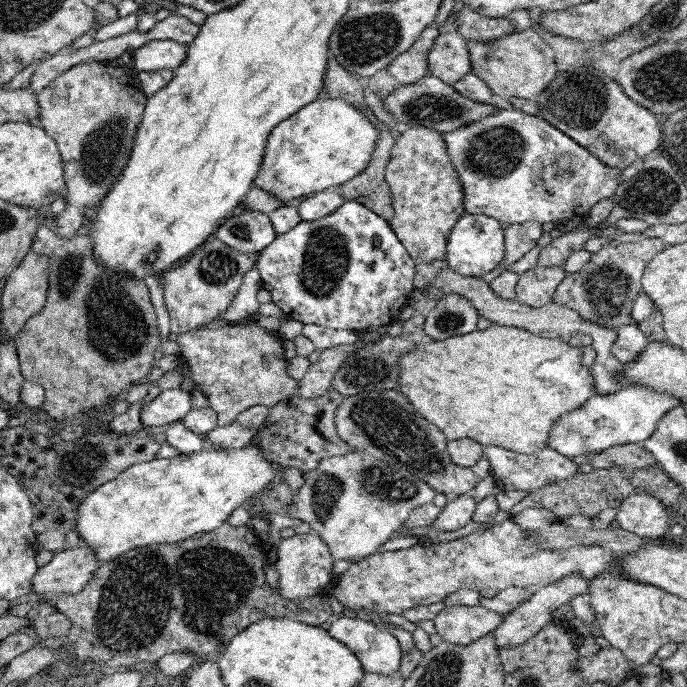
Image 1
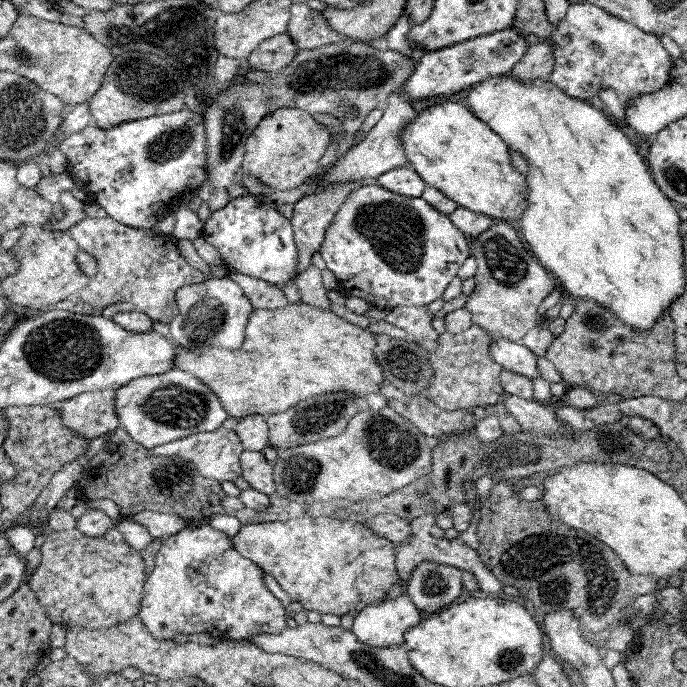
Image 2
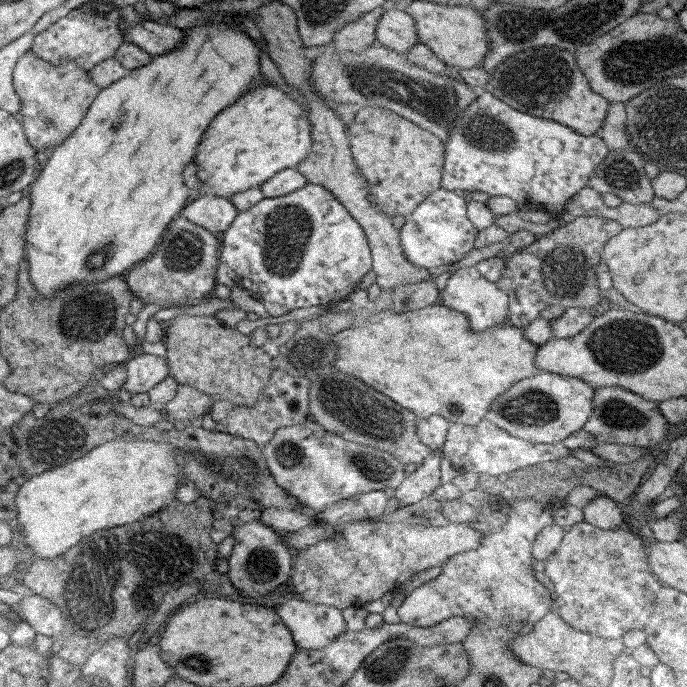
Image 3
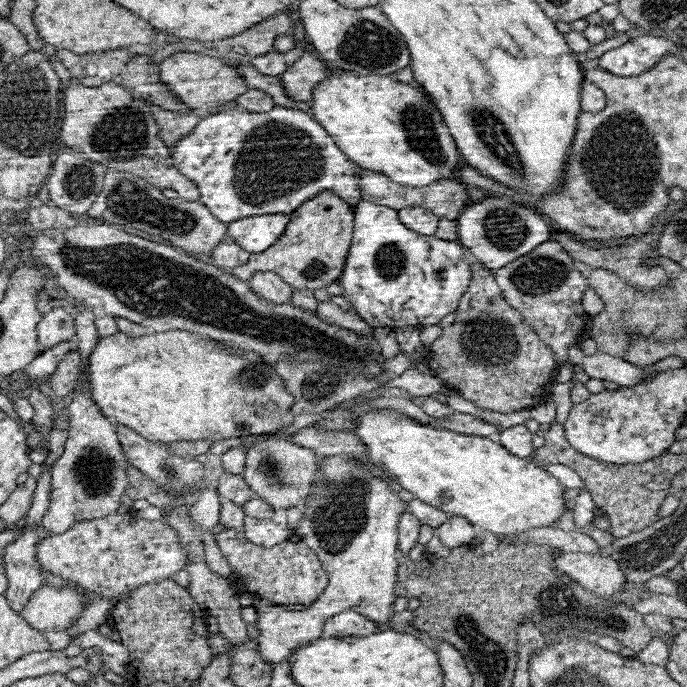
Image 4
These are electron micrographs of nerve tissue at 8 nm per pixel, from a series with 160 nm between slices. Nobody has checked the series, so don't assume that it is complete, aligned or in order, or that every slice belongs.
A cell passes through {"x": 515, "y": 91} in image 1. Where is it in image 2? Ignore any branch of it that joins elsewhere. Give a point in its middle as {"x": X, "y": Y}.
{"x": 236, "y": 35}

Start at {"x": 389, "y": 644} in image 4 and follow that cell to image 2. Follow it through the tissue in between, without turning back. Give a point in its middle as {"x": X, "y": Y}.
{"x": 481, "y": 643}

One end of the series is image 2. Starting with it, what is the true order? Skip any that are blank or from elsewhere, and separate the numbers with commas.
2, 3, 1, 4

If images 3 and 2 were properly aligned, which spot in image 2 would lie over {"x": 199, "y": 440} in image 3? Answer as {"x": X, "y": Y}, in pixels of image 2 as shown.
{"x": 487, "y": 440}

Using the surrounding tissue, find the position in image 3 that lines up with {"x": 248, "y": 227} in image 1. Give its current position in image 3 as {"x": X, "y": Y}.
{"x": 211, "y": 204}

